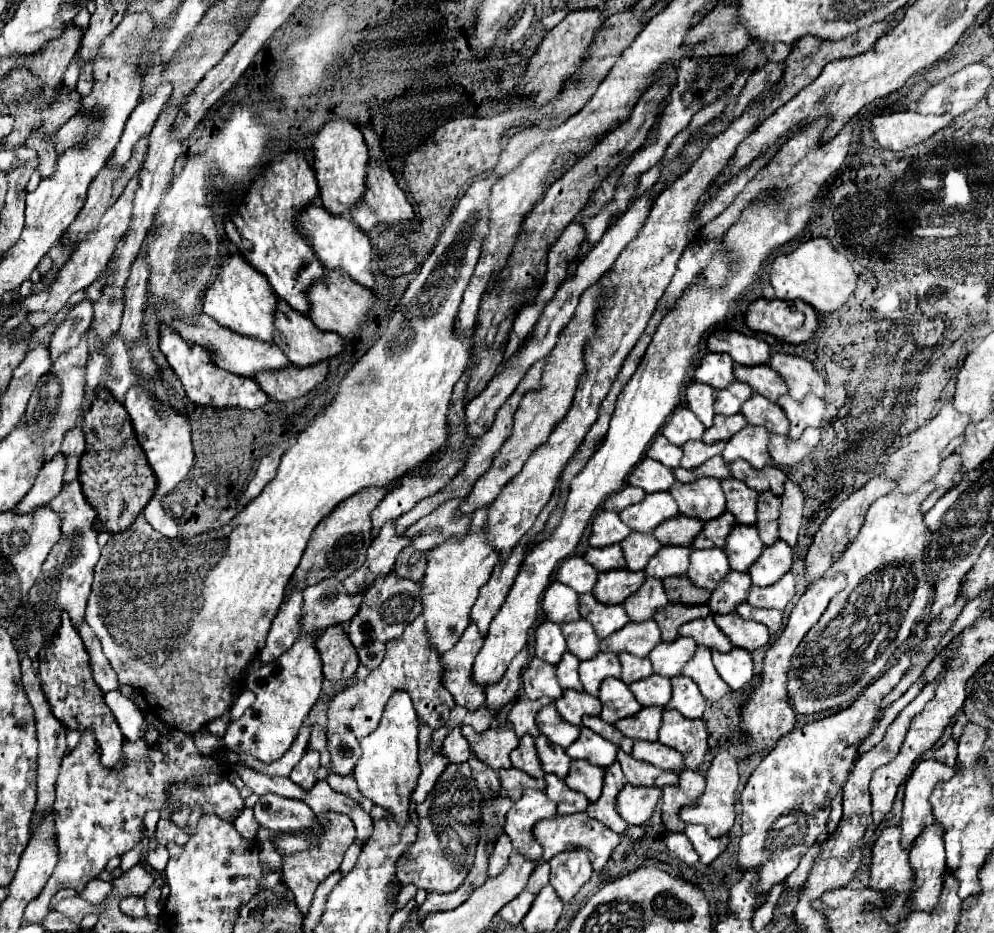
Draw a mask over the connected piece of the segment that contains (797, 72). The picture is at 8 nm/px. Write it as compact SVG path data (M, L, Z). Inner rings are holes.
M884 20L884 22L876 22L872 26L866 26L866 28L860 28L858 32L842 38L842 40L818 40L816 36L804 36L802 40L798 40L798 44L794 44L790 56L786 58L786 74L782 76L782 80L786 80L786 88L782 88L780 96L764 110L762 114L762 120L766 116L770 116L776 108L780 108L782 104L786 104L790 98L794 98L804 86L808 86L812 80L818 78L818 74L822 72L822 68L832 62L832 60L840 60L840 58L850 58L850 56L858 56L866 50L870 50L874 46L874 42L886 32L892 28L892 20Z

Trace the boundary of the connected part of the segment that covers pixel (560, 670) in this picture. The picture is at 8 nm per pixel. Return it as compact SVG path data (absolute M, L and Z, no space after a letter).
M566 652L562 656L562 660L558 662L556 676L558 676L558 684L564 690L572 688L572 690L580 690L582 692L582 682L578 678L578 664L580 664L580 660L574 654L570 654L570 652Z

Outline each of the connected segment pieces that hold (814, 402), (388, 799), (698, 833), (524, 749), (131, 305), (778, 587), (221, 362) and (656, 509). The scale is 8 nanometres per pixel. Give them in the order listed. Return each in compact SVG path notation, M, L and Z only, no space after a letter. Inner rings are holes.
M782 396L778 400L780 408L786 412L790 420L790 438L798 440L808 426L820 428L826 412L826 402L818 396L806 396L802 402L792 400L790 396Z
M394 692L384 708L382 720L378 728L362 738L360 750L362 756L354 766L354 778L364 796L368 796L374 804L390 810L400 824L406 824L408 818L408 802L410 794L416 788L416 778L420 774L418 766L418 716L414 712L414 704L408 692Z
M688 824L684 828L684 834L686 834L686 838L690 838L690 844L694 846L696 854L700 856L700 862L704 862L704 864L710 864L712 860L716 860L726 850L726 844L728 844L728 836L710 838L706 834L706 828L702 828L702 826Z
M522 736L520 738L520 744L518 748L510 754L512 758L512 766L514 768L520 768L524 770L526 774L534 776L534 778L542 778L546 772L542 770L542 764L540 764L540 758L536 754L536 748L534 748L534 738L532 736Z
M138 256L136 262L132 264L130 278L128 278L126 290L124 290L124 310L120 334L124 336L126 344L132 344L132 340L136 340L142 334L146 278L148 278L148 268L146 268L142 256Z
M788 572L786 576L782 576L782 580L778 580L772 586L766 588L752 586L748 594L748 604L752 604L754 608L784 610L792 598L794 598L794 576L792 572Z
M202 314L194 324L174 322L174 328L182 336L182 340L186 340L186 342L190 340L192 344L198 344L198 346L206 348L210 352L212 364L216 364L218 368L228 370L232 374L238 374L238 376L254 378L256 372L262 372L262 370L282 370L282 368L286 368L290 364L278 346L264 344L264 342L248 338L248 336L238 336L238 334L222 328L218 322L214 322L206 314Z
M654 492L646 494L646 498L640 504L622 510L620 518L622 522L626 522L626 526L630 526L636 532L652 532L658 524L678 514L678 504L670 496L670 492Z

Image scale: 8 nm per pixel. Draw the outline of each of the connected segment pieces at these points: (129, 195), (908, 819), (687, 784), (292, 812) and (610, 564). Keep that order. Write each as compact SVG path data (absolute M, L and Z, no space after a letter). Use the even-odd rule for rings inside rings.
M136 174L136 176L132 176L132 180L126 184L126 188L124 188L124 192L120 194L120 198L116 200L116 204L104 214L104 218L102 218L102 222L100 222L100 226L98 226L98 232L90 234L90 238L86 238L86 242L80 244L80 248L78 248L76 254L70 258L70 262L64 264L64 268L60 270L58 280L52 284L52 288L50 288L50 292L48 292L48 294L50 294L48 302L44 304L42 310L32 312L32 316L30 316L30 320L28 320L32 332L38 330L40 326L44 326L46 322L50 322L52 316L58 314L58 312L66 306L70 294L74 294L74 292L78 292L78 290L86 290L86 288L98 278L98 274L106 268L108 260L112 258L112 254L114 254L114 250L116 250L118 240L120 240L120 238L124 236L124 232L128 230L130 216L132 216L132 200L134 200L134 194L136 194L136 190L138 190L138 184L140 184L140 182L138 182L138 174Z
M936 758L922 760L910 774L906 782L904 794L904 810L902 810L902 844L910 846L920 832L934 822L934 814L930 812L930 794L936 782L948 780L952 776L952 768Z
M684 770L678 786L666 786L662 796L662 820L668 830L682 832L686 826L680 820L680 808L692 806L704 792L704 778L694 770Z
M266 794L256 802L254 818L260 826L282 833L297 832L314 825L314 812L304 802L276 794Z
M620 544L606 546L606 548L588 548L588 552L584 554L584 558L586 558L598 572L616 570L616 568L626 568L626 560L624 560L624 554L622 554Z

